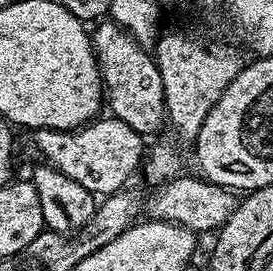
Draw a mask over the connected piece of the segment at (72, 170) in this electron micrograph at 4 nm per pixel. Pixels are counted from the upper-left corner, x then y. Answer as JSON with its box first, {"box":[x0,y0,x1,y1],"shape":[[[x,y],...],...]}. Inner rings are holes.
{"box":[33,117,146,197],"shape":[[[113,117],[93,120],[74,131],[39,128],[33,135],[37,149],[49,166],[57,168],[98,197],[123,190],[137,169],[139,172],[146,153],[143,136]]]}

